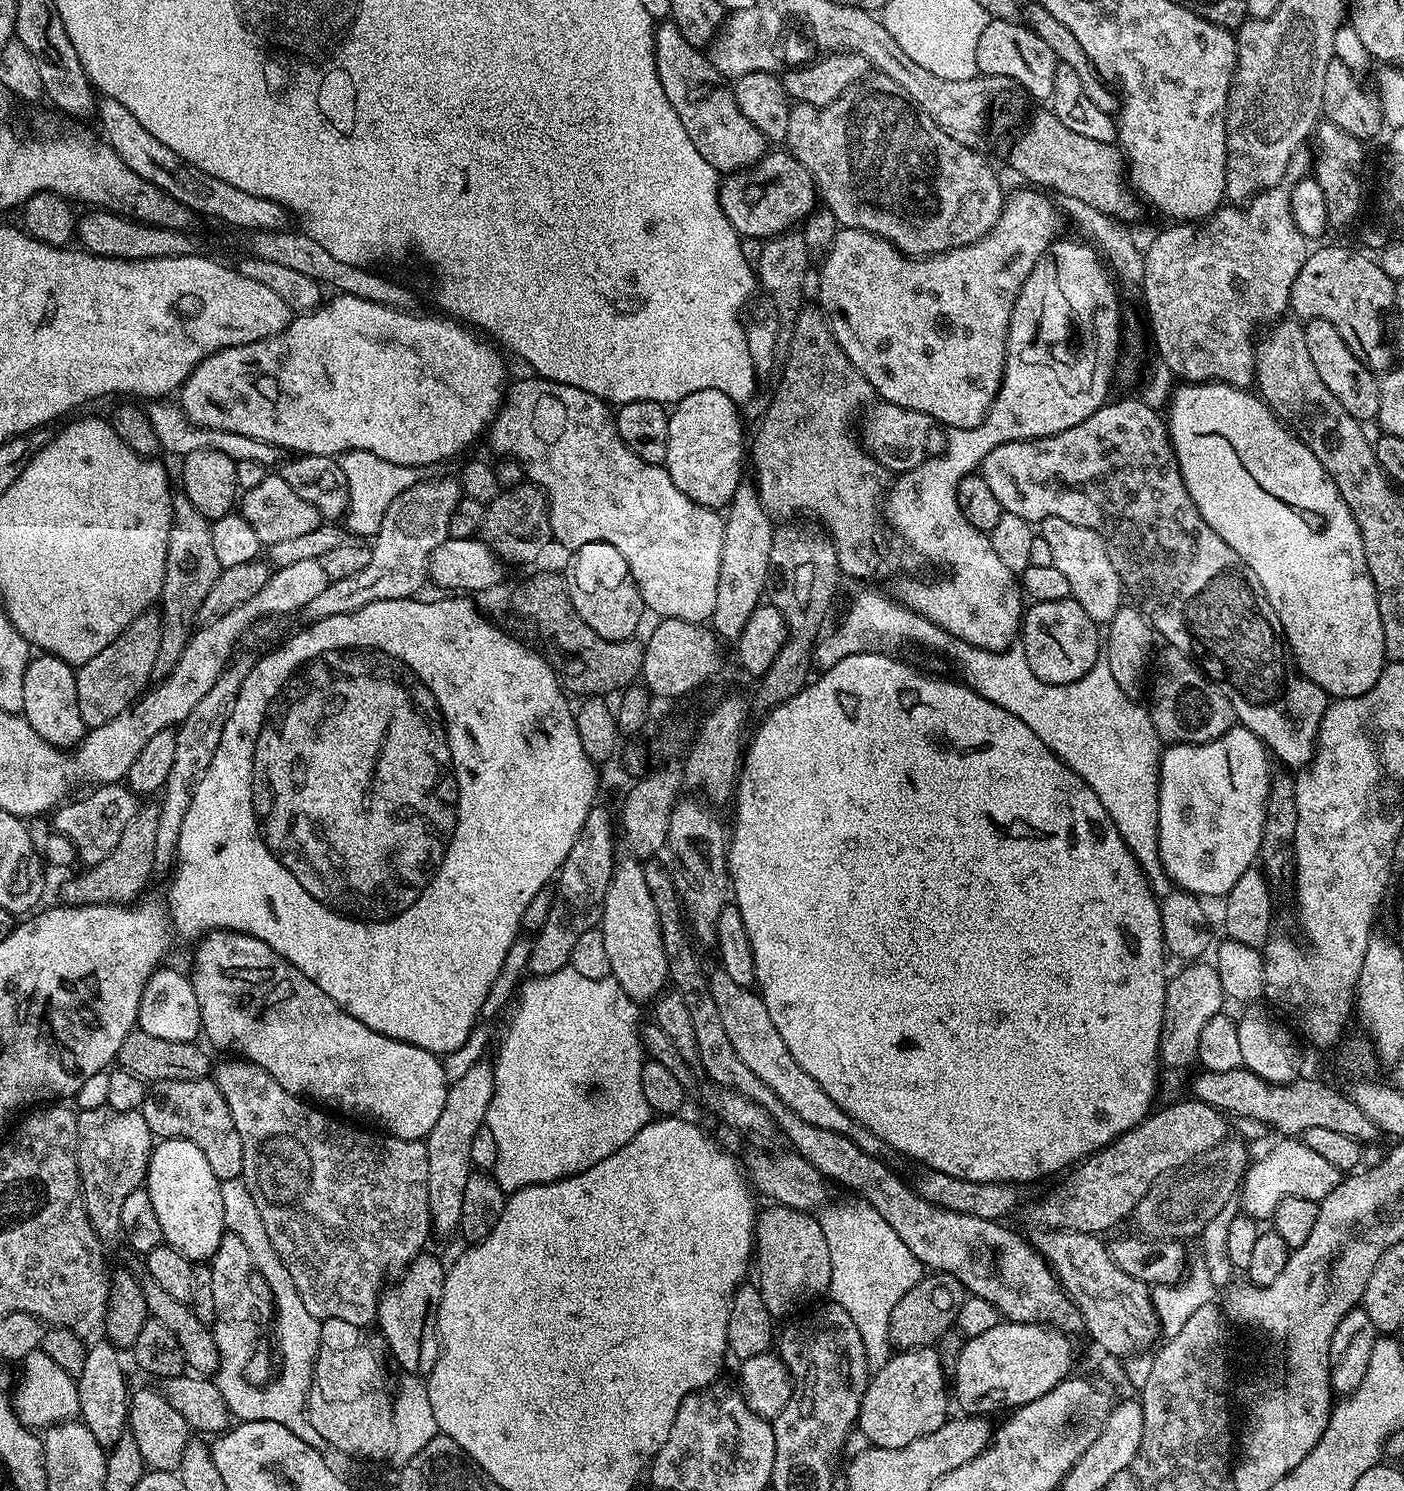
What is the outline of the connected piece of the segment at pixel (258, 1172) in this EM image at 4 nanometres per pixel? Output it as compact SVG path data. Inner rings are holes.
M224 1058L214 1068L214 1079L218 1090L222 1090L222 1098L226 1098L226 1106L230 1106L230 1118L234 1118L234 1126L238 1130L238 1138L242 1138L242 1178L246 1182L254 1204L262 1214L262 1222L266 1225L266 1234L270 1234L270 1242L282 1258L286 1270L290 1270L290 1278L294 1278L294 1286L298 1290L302 1303L315 1320L342 1318L353 1323L361 1330L367 1329L376 1319L376 1311L380 1305L380 1294L385 1287L387 1276L396 1278L407 1269L408 1265L425 1251L424 1243L430 1237L432 1219L428 1213L428 1195L426 1194L426 1178L428 1177L428 1146L424 1140L403 1140L397 1136L377 1134L365 1130L336 1114L329 1114L323 1107L309 1102L307 1099L287 1092L262 1066L250 1064L243 1058Z

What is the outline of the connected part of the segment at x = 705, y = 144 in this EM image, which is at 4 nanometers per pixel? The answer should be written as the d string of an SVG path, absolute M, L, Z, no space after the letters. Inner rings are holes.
M660 22L654 28L654 66L658 82L666 90L674 116L682 122L690 142L698 154L716 168L717 173L727 174L751 168L769 151L769 141L764 139L756 126L738 110L736 93L731 87L723 88L720 72L701 49L690 46L686 38L671 22Z

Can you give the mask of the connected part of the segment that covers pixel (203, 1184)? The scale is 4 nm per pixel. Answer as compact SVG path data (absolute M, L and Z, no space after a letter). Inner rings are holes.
M160 1140L152 1150L146 1187L150 1194L150 1202L154 1202L154 1211L158 1213L158 1223L162 1226L164 1243L169 1248L181 1252L190 1261L211 1261L218 1250L219 1243L223 1240L226 1229L220 1181L214 1174L214 1170L210 1170L210 1162L206 1162L206 1154L202 1154L202 1150L198 1150L198 1146L194 1146L194 1142Z

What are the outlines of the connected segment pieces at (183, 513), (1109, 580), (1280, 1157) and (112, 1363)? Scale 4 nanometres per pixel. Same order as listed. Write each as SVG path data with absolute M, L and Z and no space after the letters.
M183 494L173 495L172 525L166 546L166 574L158 601L162 642L158 646L158 658L154 658L153 681L165 680L174 666L178 666L182 650L186 650L197 627L202 602L206 602L206 594L210 594L210 586L214 586L220 573L221 566L210 539L211 533L211 523L202 514L198 514L194 502L190 502L190 498Z
M1046 518L1039 521L1038 535L1046 538L1046 543L1050 546L1052 565L1070 581L1071 599L1076 600L1078 606L1086 610L1086 614L1090 614L1095 624L1107 626L1118 612L1126 593L1118 578L1118 570L1114 570L1114 565L1110 563L1110 554L1106 554L1104 539L1094 534L1094 530L1086 530L1086 526L1074 526L1074 522L1066 522L1066 518Z
M1284 1138L1279 1141L1261 1160L1253 1159L1244 1182L1240 1185L1240 1207L1243 1215L1251 1216L1257 1222L1271 1221L1274 1210L1282 1198L1310 1198L1317 1202L1326 1198L1330 1190L1340 1185L1342 1173L1326 1158L1322 1158L1300 1138Z
M100 1338L97 1344L88 1344L86 1367L76 1382L78 1390L79 1419L88 1427L90 1434L98 1438L105 1450L110 1450L122 1438L128 1427L128 1402L130 1387L124 1381L124 1368L120 1365L121 1353L107 1338Z

